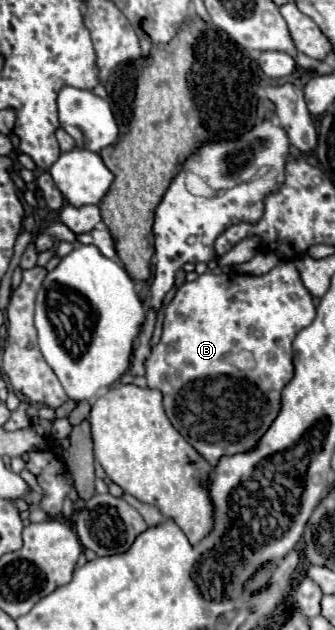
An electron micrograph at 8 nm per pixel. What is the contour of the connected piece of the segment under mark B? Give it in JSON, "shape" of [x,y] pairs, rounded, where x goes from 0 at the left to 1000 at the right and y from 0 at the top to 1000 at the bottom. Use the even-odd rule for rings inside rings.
{"shape":[[[839,413],[815,429],[803,429],[797,435],[779,438],[755,438],[755,435],[707,435],[707,432],[672,432],[672,435],[600,435],[588,444],[576,448],[552,448],[516,470],[516,476],[504,479],[499,492],[493,492],[493,511],[487,511],[487,530],[481,530],[481,543],[457,552],[451,565],[439,568],[433,581],[439,581],[439,613],[445,616],[469,616],[487,622],[487,648],[493,657],[504,663],[504,670],[516,673],[516,679],[630,737],[642,740],[654,733],[660,724],[690,724],[707,717],[737,717],[749,711],[767,708],[773,695],[791,689],[791,683],[809,676],[809,670],[827,663],[833,657],[833,638],[839,638],[839,619],[845,613],[875,600],[875,556],[869,556],[869,543],[887,533],[887,527],[910,517],[922,517],[934,511],[940,502],[940,486],[934,486],[934,470],[928,463],[904,454],[904,444],[881,425],[881,419],[869,413]]]}

